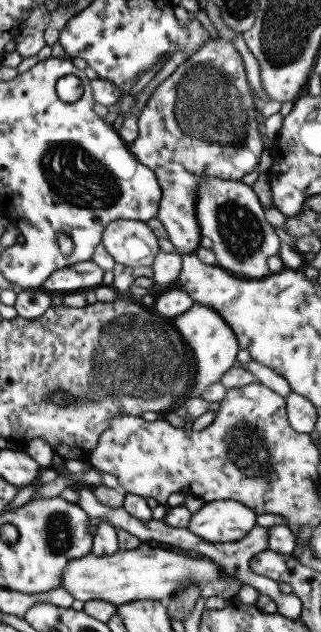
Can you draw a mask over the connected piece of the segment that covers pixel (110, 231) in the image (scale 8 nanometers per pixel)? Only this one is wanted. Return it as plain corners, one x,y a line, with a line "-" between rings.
117,220
111,221
101,233
100,243
107,251
107,254
119,264
130,267
153,266
155,254
159,253
157,238
152,230
139,220

